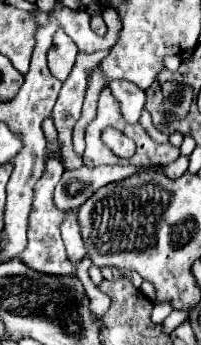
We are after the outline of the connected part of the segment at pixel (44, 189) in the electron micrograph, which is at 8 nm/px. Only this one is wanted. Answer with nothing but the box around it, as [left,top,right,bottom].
[21,158,73,274]

